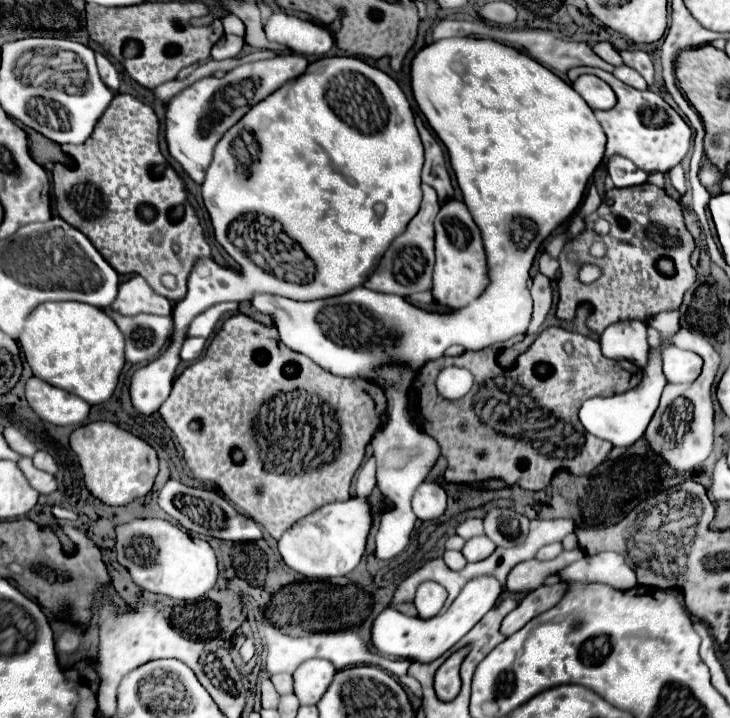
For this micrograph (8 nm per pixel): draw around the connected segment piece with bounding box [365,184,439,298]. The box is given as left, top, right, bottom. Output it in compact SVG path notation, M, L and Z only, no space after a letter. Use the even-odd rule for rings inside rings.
M423 184L423 202L421 210L417 216L409 222L407 230L397 236L385 256L381 258L379 266L375 272L367 278L365 288L371 288L375 292L383 294L399 294L399 296L409 296L413 292L425 292L431 288L431 274L433 274L433 264L435 264L435 252L433 252L433 220L439 212L439 198L435 190L427 184Z

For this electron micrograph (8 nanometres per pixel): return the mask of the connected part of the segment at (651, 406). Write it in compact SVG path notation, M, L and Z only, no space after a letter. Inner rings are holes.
M653 348L649 352L649 364L643 370L643 380L639 382L639 386L631 388L629 392L617 394L617 396L589 398L589 400L583 402L583 406L579 410L579 420L589 434L593 434L597 438L603 438L603 440L607 440L615 446L629 446L645 434L647 424L651 422L653 412L657 410L661 390L667 382L663 372L661 372L661 350L663 348Z

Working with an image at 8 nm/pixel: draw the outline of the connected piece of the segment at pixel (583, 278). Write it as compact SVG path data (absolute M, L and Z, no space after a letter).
M595 264L580 265L579 279L581 282L585 282L585 284L591 284L591 282L595 282L599 276L601 276L601 270L599 270L599 266L595 266Z

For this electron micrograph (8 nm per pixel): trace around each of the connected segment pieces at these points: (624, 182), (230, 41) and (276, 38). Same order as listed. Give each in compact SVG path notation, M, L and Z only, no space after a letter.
M615 156L615 160L611 160L609 168L607 168L611 180L615 182L617 188L627 188L627 186L637 186L637 184L645 184L649 174L639 170L631 160L623 160L621 156Z
M225 34L215 46L213 46L213 50L211 50L211 56L221 56L221 58L227 58L227 56L237 56L239 52L241 52L241 48L243 48L243 38L239 38L239 36L229 36L229 34Z
M277 12L267 20L265 34L269 40L305 56L323 56L333 46L333 36L323 26L283 12Z

